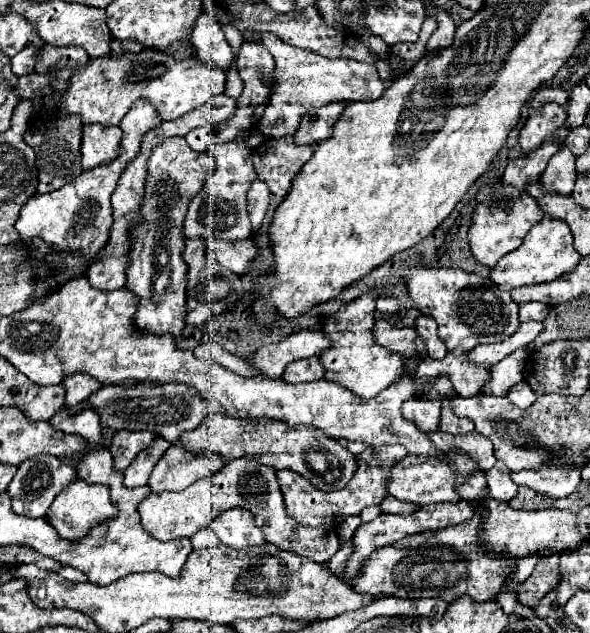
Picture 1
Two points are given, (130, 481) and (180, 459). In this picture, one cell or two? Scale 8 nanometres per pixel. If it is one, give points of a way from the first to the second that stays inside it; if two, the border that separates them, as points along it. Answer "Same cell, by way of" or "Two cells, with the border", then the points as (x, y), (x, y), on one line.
Two cells, with the border (148, 485), (149, 477), (155, 465), (167, 452), (170, 444)

